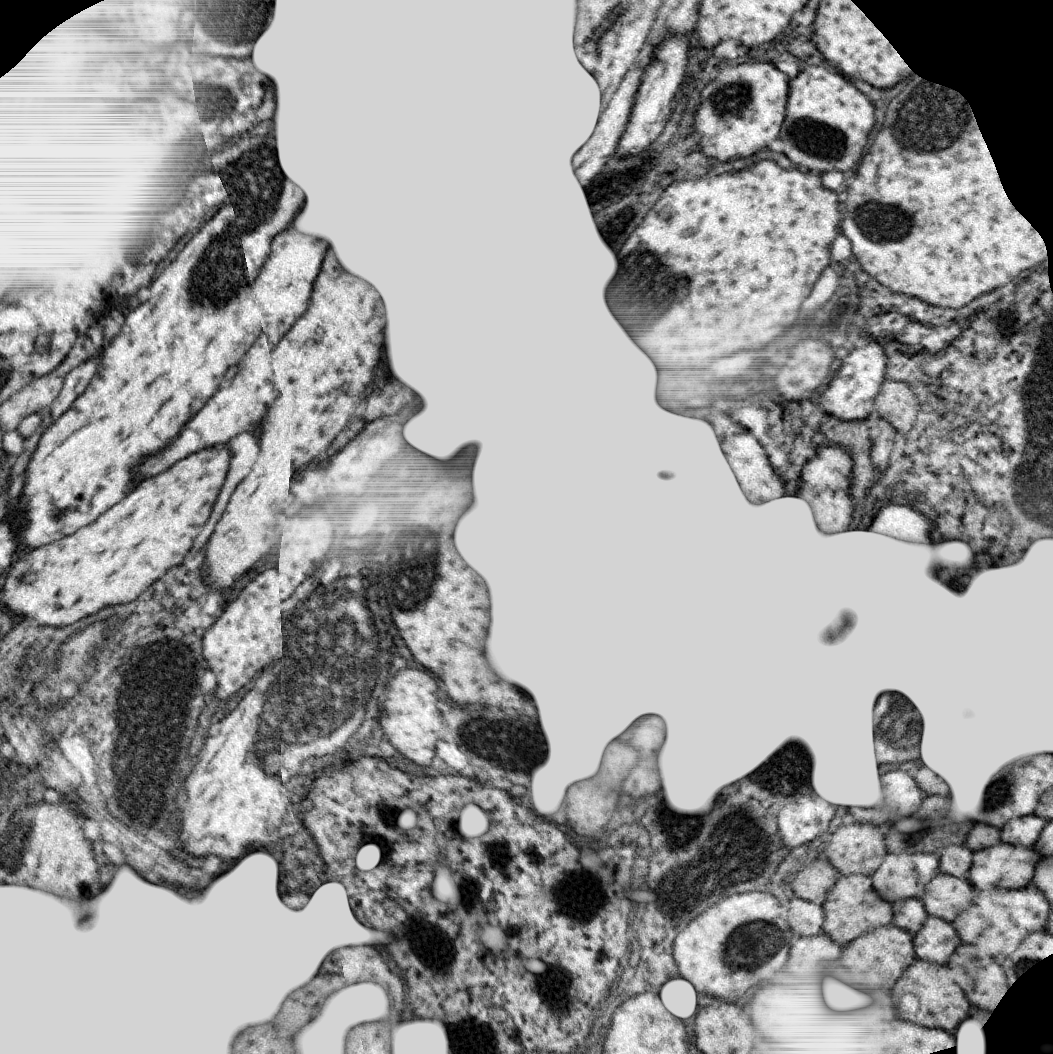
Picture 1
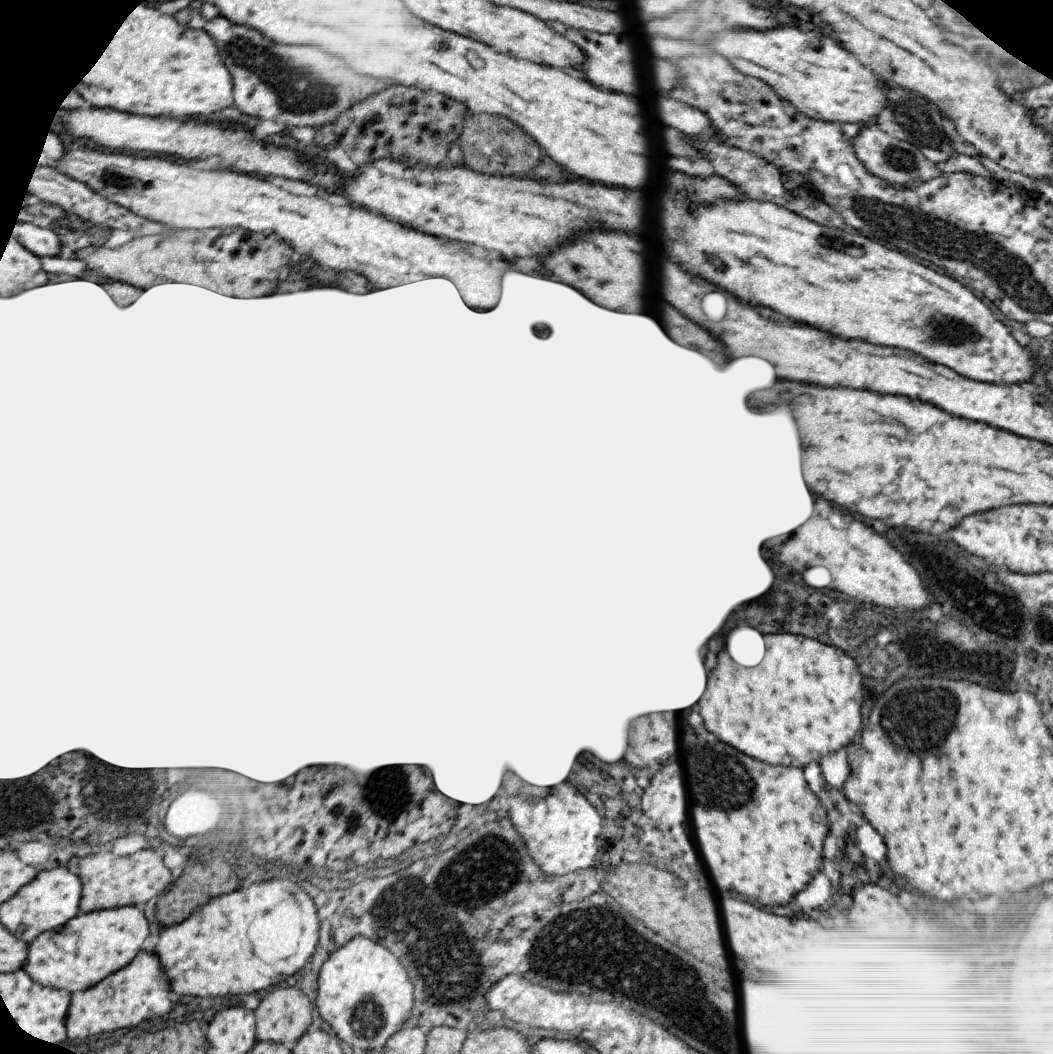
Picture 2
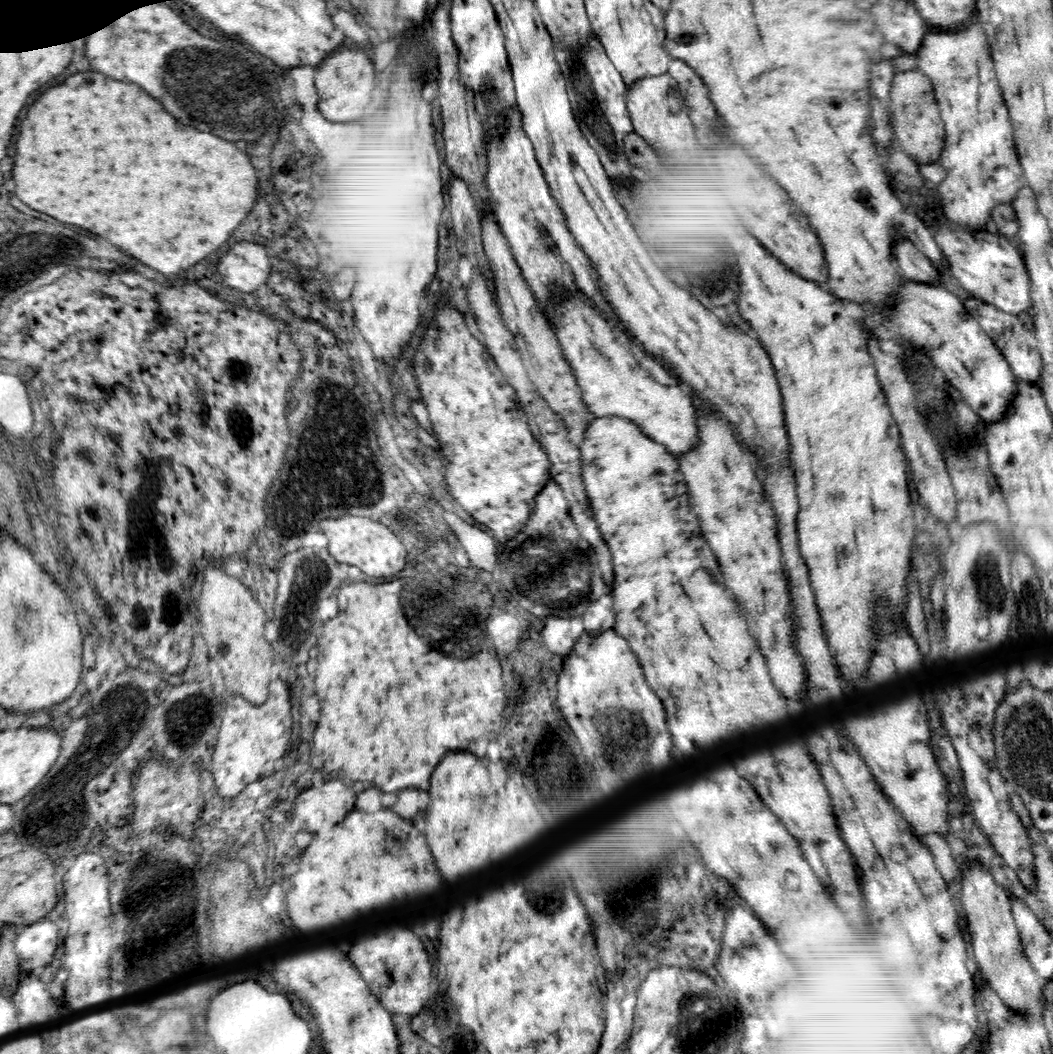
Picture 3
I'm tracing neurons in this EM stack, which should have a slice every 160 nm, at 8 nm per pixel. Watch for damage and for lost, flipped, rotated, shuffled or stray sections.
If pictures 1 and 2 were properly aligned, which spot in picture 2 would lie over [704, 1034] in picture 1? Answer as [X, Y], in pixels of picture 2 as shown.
[280, 989]

